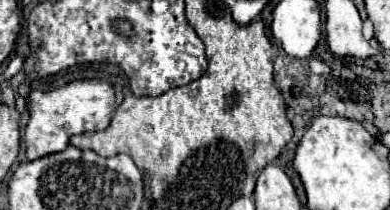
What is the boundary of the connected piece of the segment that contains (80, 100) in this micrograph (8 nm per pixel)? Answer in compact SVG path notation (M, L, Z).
M73 79L61 87L29 93L29 123L25 127L27 159L39 159L49 153L59 153L69 145L71 135L85 131L105 129L115 109L115 91L111 83L103 79Z

